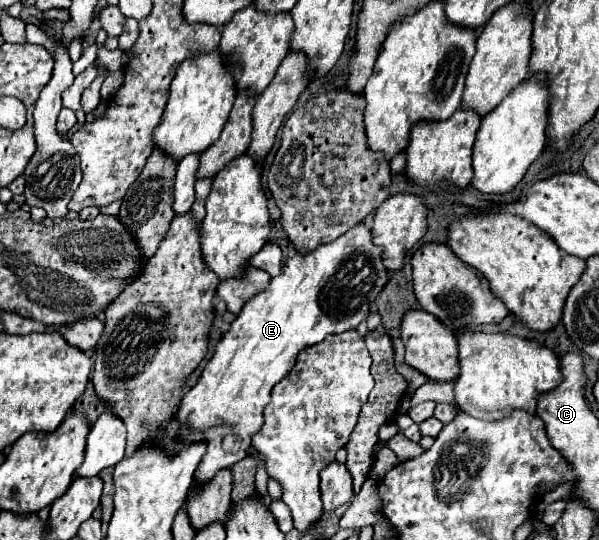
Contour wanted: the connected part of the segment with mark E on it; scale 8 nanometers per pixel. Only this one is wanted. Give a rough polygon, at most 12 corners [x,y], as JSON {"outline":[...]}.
{"outline":[[358,222],[244,304],[176,418],[208,482],[246,456],[302,348],[388,282]]}

